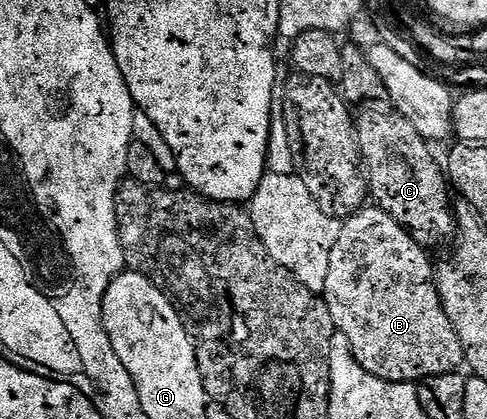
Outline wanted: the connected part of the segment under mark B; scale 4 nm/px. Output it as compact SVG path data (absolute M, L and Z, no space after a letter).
M366 205L360 211L356 211L355 214L344 220L339 229L339 237L335 237L335 249L331 249L331 262L327 265L327 285L325 286L323 298L327 309L331 309L333 326L339 334L347 337L349 348L355 357L355 361L359 361L359 365L363 365L363 369L367 369L367 373L371 373L380 379L386 379L388 383L420 381L432 375L452 375L460 372L462 370L461 367L465 363L463 345L459 341L459 337L455 333L455 329L443 309L441 298L437 292L437 285L434 282L435 263L434 260L429 260L429 253L426 248L420 247L410 237L407 229L403 229L403 225L399 225L399 221L395 221L395 217L391 217L382 207L376 205Z

